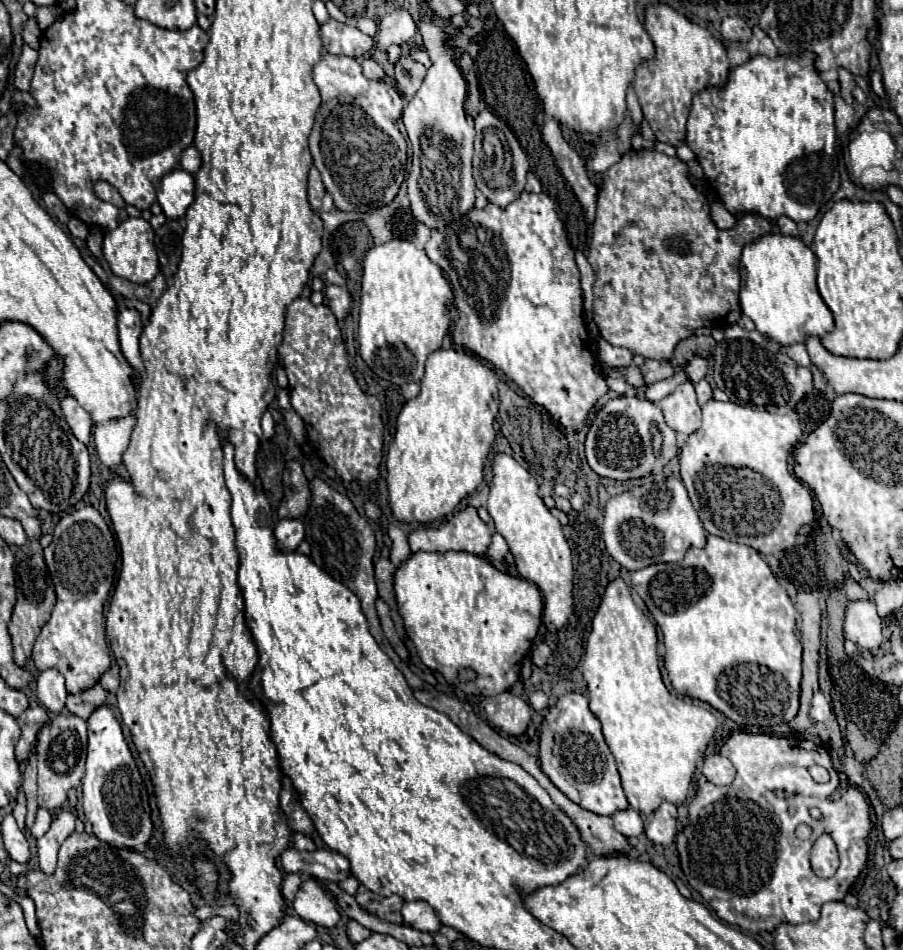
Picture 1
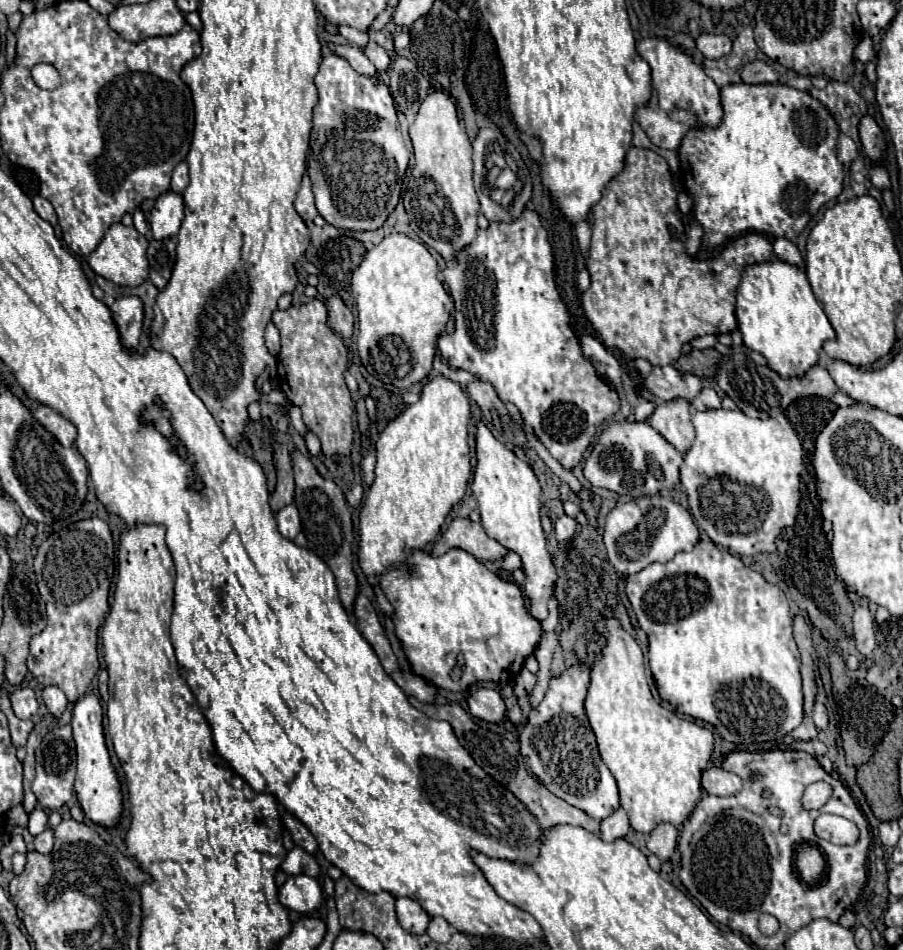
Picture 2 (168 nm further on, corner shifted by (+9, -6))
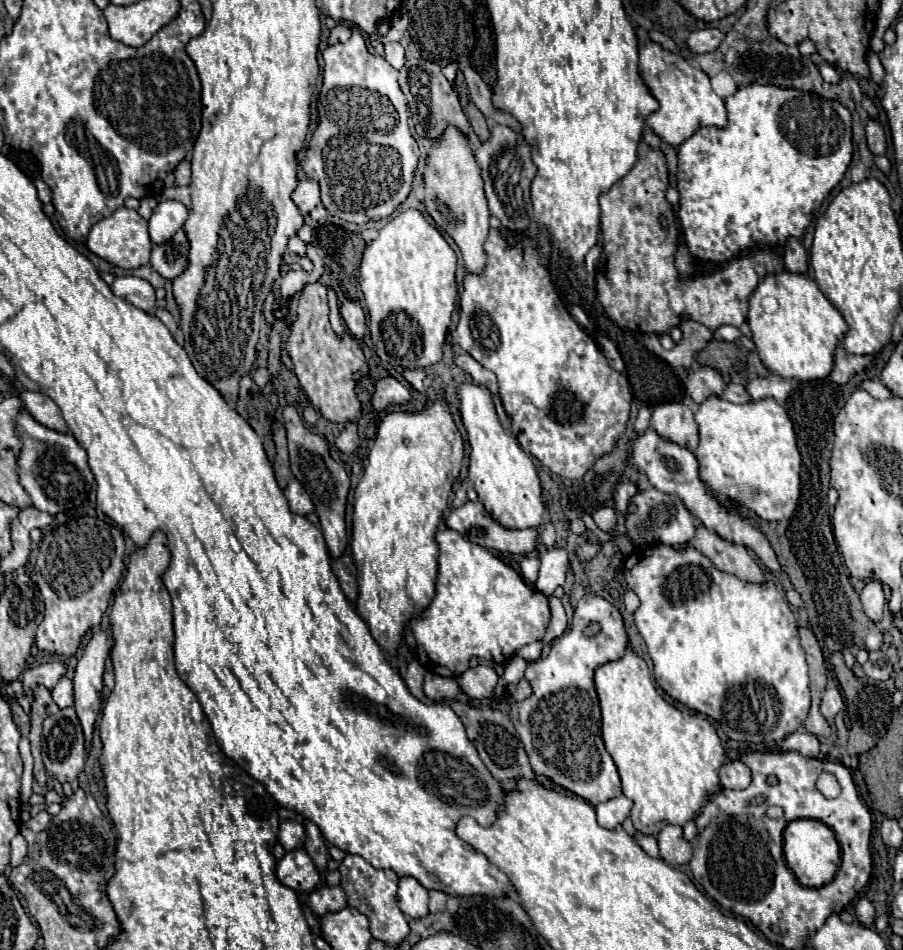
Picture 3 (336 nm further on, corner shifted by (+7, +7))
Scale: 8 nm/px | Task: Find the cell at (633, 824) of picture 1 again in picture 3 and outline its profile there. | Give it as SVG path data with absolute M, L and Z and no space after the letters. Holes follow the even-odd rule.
M617 796L609 802L603 802L599 806L595 806L597 812L597 822L603 828L615 828L619 824L623 824L623 820L629 816L631 810L631 800L627 796Z

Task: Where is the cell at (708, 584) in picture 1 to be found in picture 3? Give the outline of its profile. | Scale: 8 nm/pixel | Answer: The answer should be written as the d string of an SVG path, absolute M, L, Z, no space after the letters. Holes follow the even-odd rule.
M653 544L641 550L635 550L627 562L625 562L625 580L627 586L639 596L641 606L637 610L637 614L633 614L635 618L635 626L641 632L649 656L653 660L653 676L655 682L675 700L679 700L681 704L703 712L711 718L715 718L719 722L719 726L723 728L723 732L731 738L731 740L747 740L747 742L773 742L779 740L791 732L795 732L807 718L809 712L809 678L807 678L807 662L803 656L803 648L799 644L799 636L797 636L797 620L785 600L785 592L779 590L775 586L775 582L763 582L763 584L753 584L753 582L745 582L733 574L721 572L715 568L715 564L701 554L697 548L687 546L683 550L677 550L673 546L663 546L663 544Z

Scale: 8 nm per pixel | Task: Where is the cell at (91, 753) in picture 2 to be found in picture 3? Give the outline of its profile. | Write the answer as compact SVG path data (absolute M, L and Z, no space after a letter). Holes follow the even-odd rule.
M105 632L93 634L91 642L83 650L83 658L77 662L73 684L75 684L75 710L85 732L85 746L91 746L93 726L101 710L103 690L103 666L111 650L111 642Z

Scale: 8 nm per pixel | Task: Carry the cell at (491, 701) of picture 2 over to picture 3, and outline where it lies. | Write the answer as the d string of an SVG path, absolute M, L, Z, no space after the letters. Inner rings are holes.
M477 666L469 668L457 678L461 690L473 700L485 700L493 696L493 690L499 682L497 672L491 666Z

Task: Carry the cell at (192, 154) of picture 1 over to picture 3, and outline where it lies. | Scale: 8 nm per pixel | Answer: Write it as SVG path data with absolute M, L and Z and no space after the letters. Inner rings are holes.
M185 158L177 164L175 182L177 182L177 186L187 186L191 182L191 162L189 162L189 158Z

